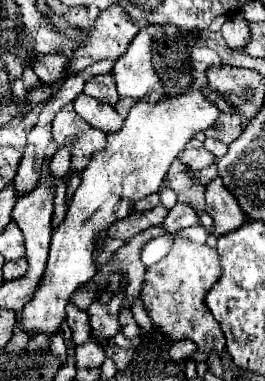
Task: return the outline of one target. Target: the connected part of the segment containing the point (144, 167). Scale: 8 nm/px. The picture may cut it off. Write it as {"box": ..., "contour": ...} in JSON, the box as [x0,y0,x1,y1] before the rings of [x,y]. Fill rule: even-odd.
{"box":[20,88,220,334],"contour":[[[192,88],[180,96],[160,100],[158,104],[148,104],[142,100],[136,102],[124,120],[124,128],[120,128],[120,132],[106,134],[106,148],[94,152],[88,166],[80,172],[82,182],[68,204],[66,218],[52,234],[44,276],[34,298],[20,314],[24,330],[46,334],[60,330],[70,296],[96,274],[92,262],[96,238],[116,220],[130,216],[134,202],[158,192],[172,160],[182,152],[184,144],[196,132],[212,126],[218,114],[220,110],[204,98],[200,88]]]}

